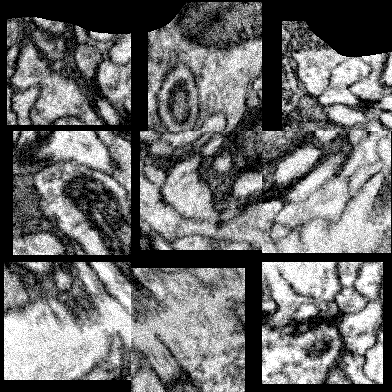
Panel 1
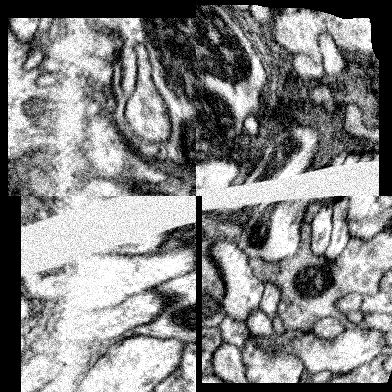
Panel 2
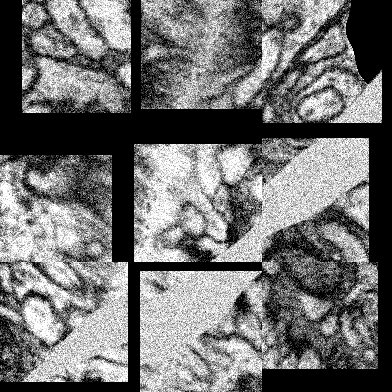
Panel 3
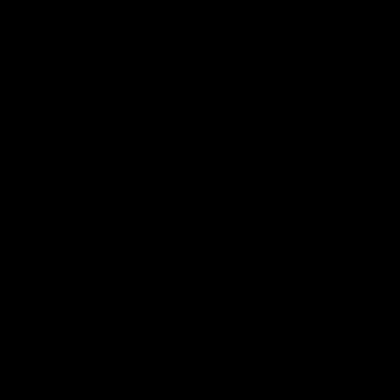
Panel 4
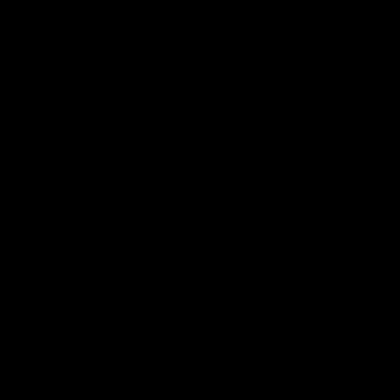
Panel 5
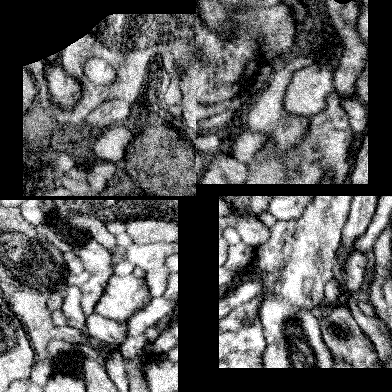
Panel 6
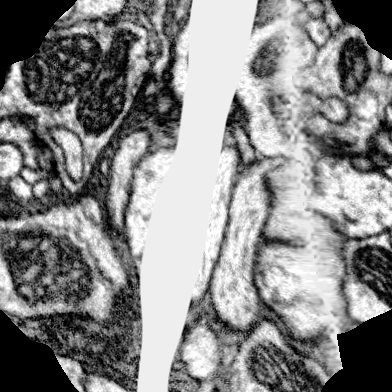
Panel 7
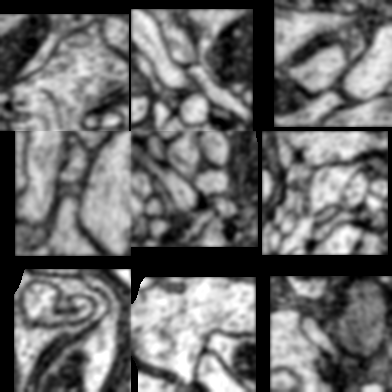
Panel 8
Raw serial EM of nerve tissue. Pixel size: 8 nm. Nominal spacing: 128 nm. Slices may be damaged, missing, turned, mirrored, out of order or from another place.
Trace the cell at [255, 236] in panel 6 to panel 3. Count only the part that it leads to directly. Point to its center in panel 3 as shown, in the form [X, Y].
[193, 226]

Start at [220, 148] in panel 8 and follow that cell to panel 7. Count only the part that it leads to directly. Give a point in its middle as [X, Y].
[364, 202]

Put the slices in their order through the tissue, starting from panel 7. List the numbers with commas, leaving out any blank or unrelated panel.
7, 2, 8, 3, 1, 6

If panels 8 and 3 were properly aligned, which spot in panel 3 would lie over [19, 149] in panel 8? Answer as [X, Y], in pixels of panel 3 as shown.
[95, 19]

